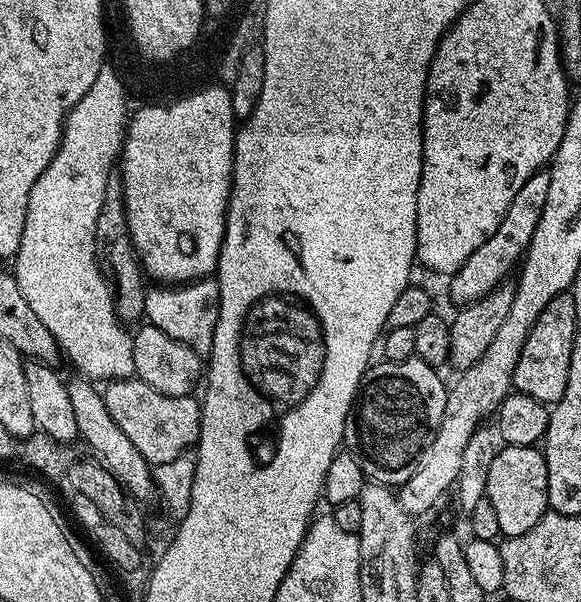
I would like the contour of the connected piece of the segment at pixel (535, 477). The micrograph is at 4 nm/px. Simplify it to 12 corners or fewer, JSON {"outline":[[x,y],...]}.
{"outline":[[502,445],[486,498],[503,538],[548,511],[545,452]]}

